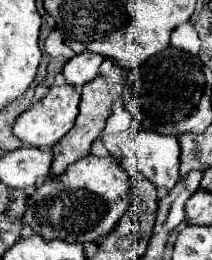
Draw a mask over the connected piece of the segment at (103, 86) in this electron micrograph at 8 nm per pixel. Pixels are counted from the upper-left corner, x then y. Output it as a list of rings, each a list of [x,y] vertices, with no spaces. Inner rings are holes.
[[[97,76],[95,80],[87,82],[83,86],[83,92],[81,92],[81,106],[79,106],[79,118],[75,122],[75,126],[65,134],[63,140],[59,140],[55,146],[53,146],[53,174],[63,174],[67,170],[69,164],[77,162],[79,158],[85,158],[89,154],[89,148],[91,144],[99,138],[99,134],[103,132],[105,128],[105,122],[107,118],[111,116],[111,106],[113,106],[113,94],[111,94],[111,84],[105,76]]]

